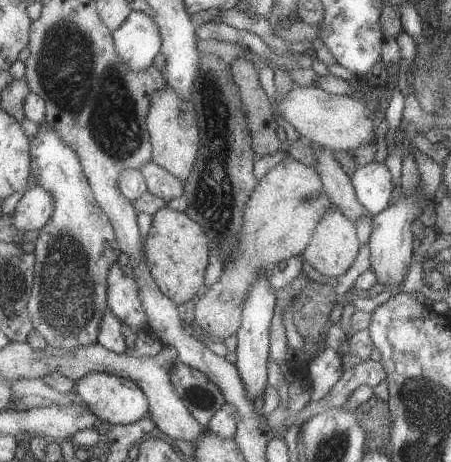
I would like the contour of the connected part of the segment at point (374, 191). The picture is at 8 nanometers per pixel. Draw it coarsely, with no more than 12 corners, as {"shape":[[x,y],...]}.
{"shape":[[382,163],[356,168],[350,181],[371,216],[393,200],[393,183]]}

